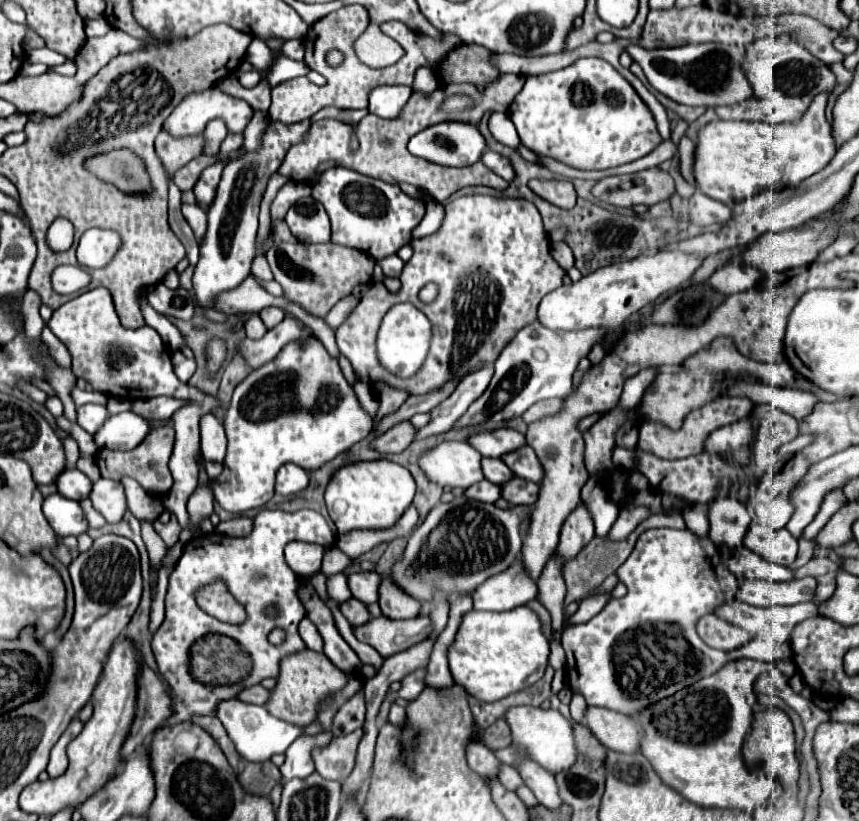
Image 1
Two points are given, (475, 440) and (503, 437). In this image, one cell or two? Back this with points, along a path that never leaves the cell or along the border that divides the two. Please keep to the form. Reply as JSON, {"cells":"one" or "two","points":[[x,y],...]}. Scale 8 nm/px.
{"cells":"one","points":[[500,449]]}

